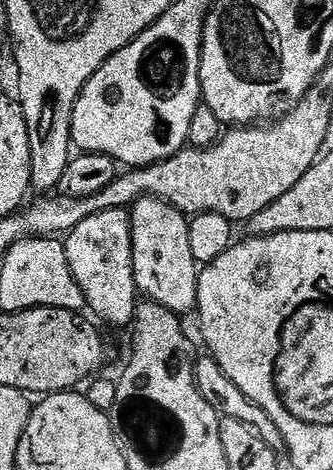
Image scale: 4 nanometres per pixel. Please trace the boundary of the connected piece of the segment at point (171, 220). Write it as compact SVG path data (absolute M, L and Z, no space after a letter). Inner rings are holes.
M149 197L134 202L129 208L129 213L130 232L132 233L132 265L139 296L145 297L149 302L155 303L179 317L185 316L185 311L193 312L198 303L200 265L192 257L192 245L188 241L190 219L172 205Z

